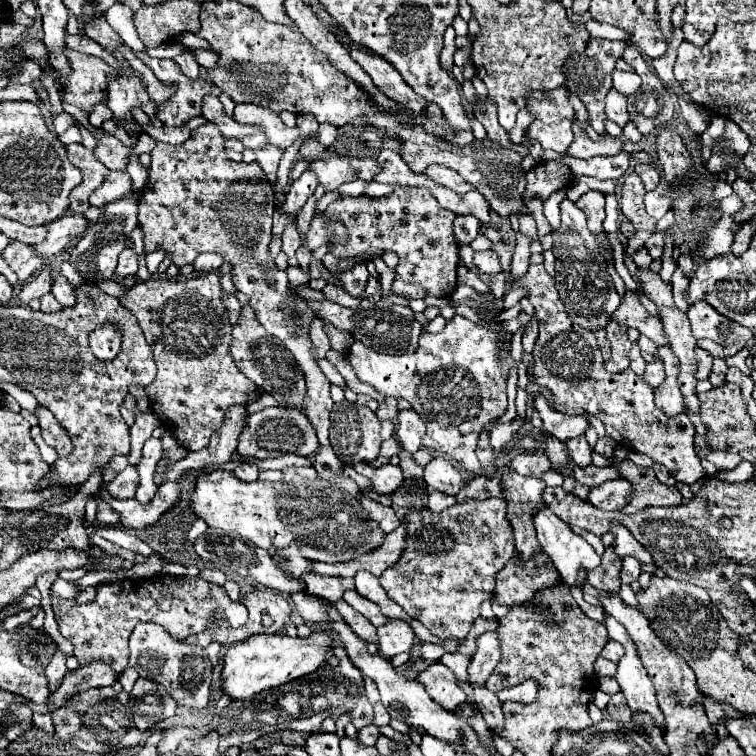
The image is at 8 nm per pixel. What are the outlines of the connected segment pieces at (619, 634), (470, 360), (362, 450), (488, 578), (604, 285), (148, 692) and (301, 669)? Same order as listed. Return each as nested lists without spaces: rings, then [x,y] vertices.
[[[605,614],[605,626],[609,630],[609,638],[621,642],[625,648],[625,656],[617,664],[615,678],[621,686],[623,696],[627,698],[629,708],[635,712],[649,712],[655,718],[655,724],[663,730],[663,714],[657,706],[647,670],[641,666],[641,658],[637,658],[637,646],[633,646],[633,640],[629,638],[629,634],[625,634],[625,626],[621,626],[615,618],[609,618],[609,614]]]
[[[455,316],[441,332],[423,332],[417,350],[407,356],[385,356],[355,342],[347,358],[361,382],[373,386],[387,398],[397,396],[411,402],[413,410],[427,424],[423,446],[453,456],[465,470],[477,474],[479,460],[475,456],[475,446],[479,432],[487,422],[503,416],[507,410],[505,382],[513,368],[511,338],[511,332],[501,334],[491,328],[475,326],[463,316]]]
[[[343,400],[339,404],[333,406],[333,414],[331,414],[331,426],[329,426],[329,438],[331,438],[331,446],[335,450],[335,454],[339,456],[341,462],[361,462],[361,460],[373,460],[379,456],[379,448],[381,448],[381,422],[379,418],[365,406],[357,404],[357,402],[349,402]]]
[[[505,498],[487,500],[467,500],[445,508],[435,514],[429,508],[409,512],[403,518],[407,526],[407,540],[401,558],[381,574],[381,586],[387,590],[389,598],[395,600],[411,618],[425,624],[425,628],[437,638],[465,638],[479,618],[481,602],[493,598],[493,586],[497,574],[503,570],[505,562],[515,556],[513,532],[505,514]]]
[[[569,198],[561,202],[561,226],[553,230],[551,252],[557,258],[555,264],[557,290],[571,320],[587,330],[593,330],[597,326],[605,328],[609,324],[611,314],[617,310],[621,298],[613,286],[613,280],[607,274],[607,266],[599,252],[595,236],[587,228],[585,212],[579,210],[575,202],[571,202]]]
[[[139,678],[131,692],[131,708],[133,708],[135,724],[143,732],[151,728],[155,722],[173,716],[177,702],[157,682]]]
[[[325,630],[313,632],[309,638],[289,638],[289,636],[251,636],[245,642],[233,644],[223,656],[221,670],[221,692],[231,700],[249,700],[261,690],[275,688],[307,676],[325,664],[337,664],[337,658],[329,652],[331,638]]]

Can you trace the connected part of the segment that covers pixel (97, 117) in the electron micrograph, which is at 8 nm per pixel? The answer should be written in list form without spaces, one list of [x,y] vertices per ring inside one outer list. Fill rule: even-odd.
[[[97,104],[91,112],[89,112],[89,124],[91,126],[95,126],[95,128],[99,128],[105,120],[109,120],[111,118],[111,114],[109,114],[109,108],[105,106],[105,104]]]

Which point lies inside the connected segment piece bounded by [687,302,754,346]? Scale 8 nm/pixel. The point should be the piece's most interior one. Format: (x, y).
(706, 322)

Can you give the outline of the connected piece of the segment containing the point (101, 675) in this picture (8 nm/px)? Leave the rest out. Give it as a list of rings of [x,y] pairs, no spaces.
[[[93,660],[85,666],[79,666],[77,670],[68,671],[63,680],[63,686],[53,694],[51,702],[55,706],[61,706],[65,698],[71,694],[87,690],[91,686],[113,686],[115,682],[117,682],[117,672],[105,662]]]

